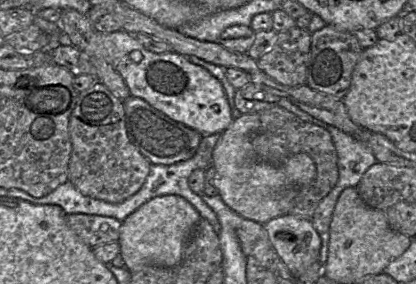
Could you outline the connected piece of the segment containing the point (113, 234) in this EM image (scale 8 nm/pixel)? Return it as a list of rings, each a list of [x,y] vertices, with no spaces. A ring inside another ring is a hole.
[[[66,214],[69,227],[93,248],[101,244],[117,242],[120,236],[121,221],[113,217],[94,214]]]

